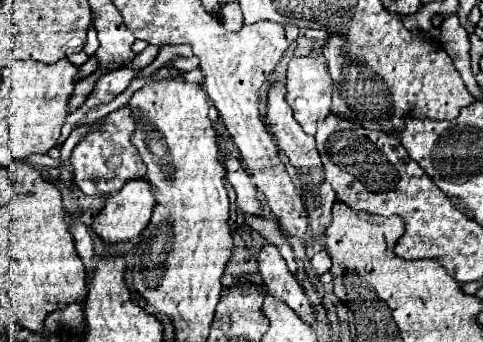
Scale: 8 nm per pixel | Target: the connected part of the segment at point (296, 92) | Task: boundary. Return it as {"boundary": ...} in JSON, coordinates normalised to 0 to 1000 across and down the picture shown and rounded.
{"boundary":[[[611,167],[598,184],[598,208],[594,208],[594,254],[598,254],[598,278],[594,278],[594,301],[602,307],[615,360],[627,371],[627,383],[636,395],[652,395],[656,383],[656,360],[665,348],[677,342],[681,330],[681,307],[685,307],[685,225],[677,213],[677,196],[669,196],[669,178],[660,173],[640,173],[640,167]]]}

